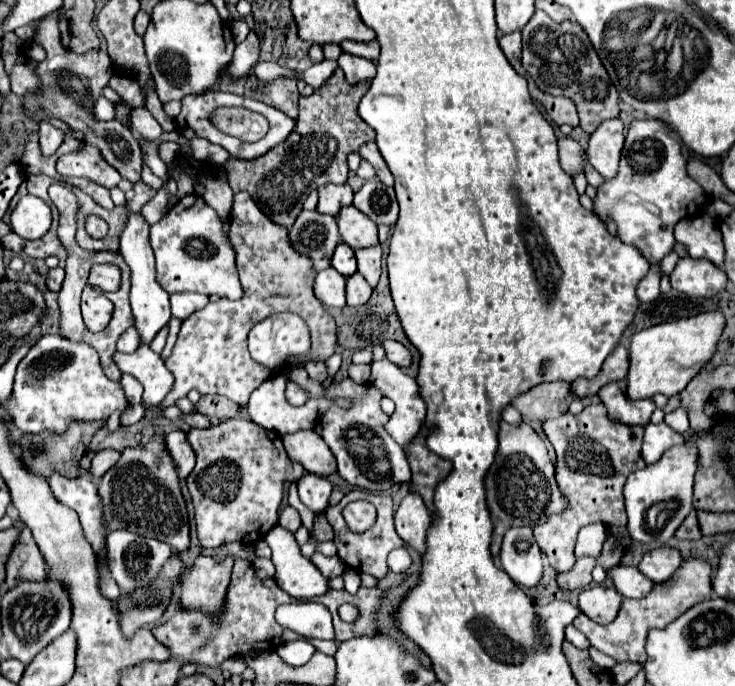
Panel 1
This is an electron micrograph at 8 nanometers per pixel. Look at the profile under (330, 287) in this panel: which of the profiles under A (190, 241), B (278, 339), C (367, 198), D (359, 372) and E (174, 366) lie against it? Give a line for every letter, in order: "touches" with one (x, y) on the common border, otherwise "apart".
A: apart
B: apart
C: apart
D: apart
E: touches (314, 294)

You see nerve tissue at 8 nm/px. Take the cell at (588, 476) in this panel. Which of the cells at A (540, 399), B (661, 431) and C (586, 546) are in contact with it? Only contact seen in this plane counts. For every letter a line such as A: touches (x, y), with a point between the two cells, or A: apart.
A: touches (555, 417)
B: touches (641, 447)
C: touches (580, 530)

